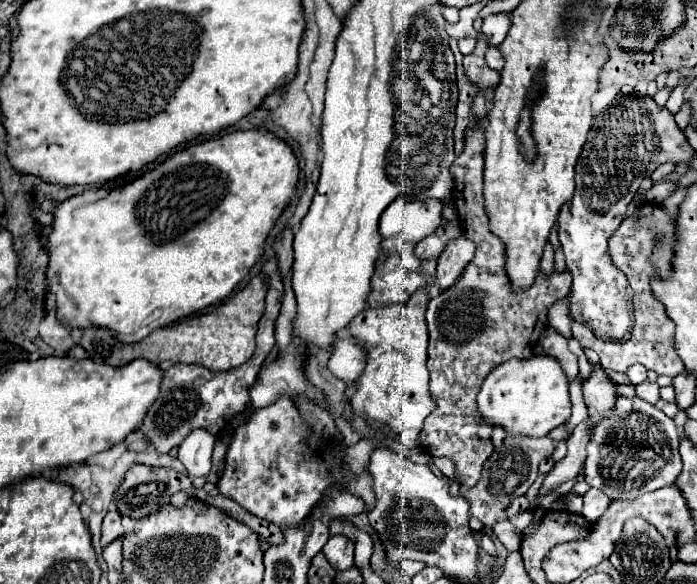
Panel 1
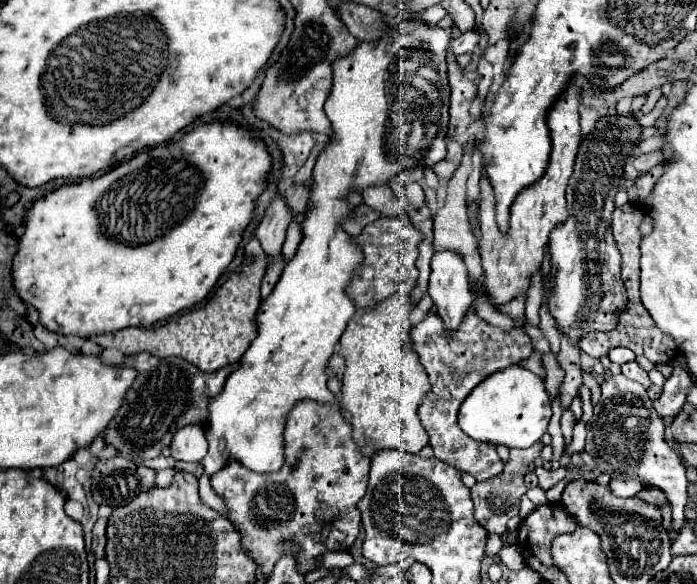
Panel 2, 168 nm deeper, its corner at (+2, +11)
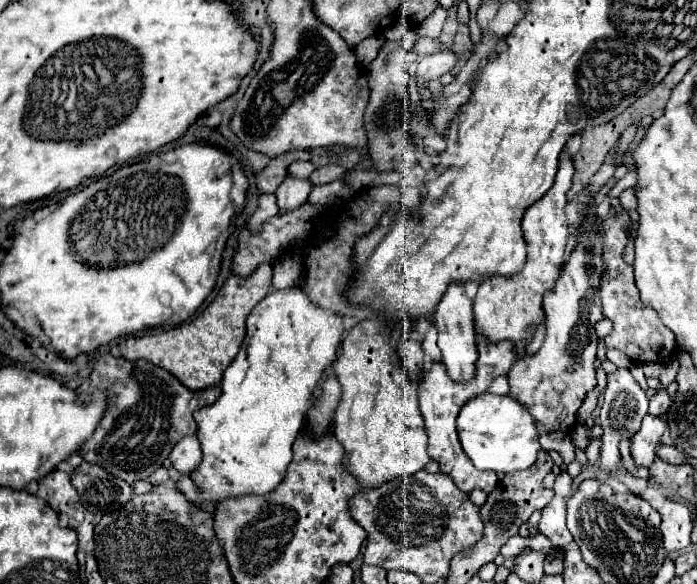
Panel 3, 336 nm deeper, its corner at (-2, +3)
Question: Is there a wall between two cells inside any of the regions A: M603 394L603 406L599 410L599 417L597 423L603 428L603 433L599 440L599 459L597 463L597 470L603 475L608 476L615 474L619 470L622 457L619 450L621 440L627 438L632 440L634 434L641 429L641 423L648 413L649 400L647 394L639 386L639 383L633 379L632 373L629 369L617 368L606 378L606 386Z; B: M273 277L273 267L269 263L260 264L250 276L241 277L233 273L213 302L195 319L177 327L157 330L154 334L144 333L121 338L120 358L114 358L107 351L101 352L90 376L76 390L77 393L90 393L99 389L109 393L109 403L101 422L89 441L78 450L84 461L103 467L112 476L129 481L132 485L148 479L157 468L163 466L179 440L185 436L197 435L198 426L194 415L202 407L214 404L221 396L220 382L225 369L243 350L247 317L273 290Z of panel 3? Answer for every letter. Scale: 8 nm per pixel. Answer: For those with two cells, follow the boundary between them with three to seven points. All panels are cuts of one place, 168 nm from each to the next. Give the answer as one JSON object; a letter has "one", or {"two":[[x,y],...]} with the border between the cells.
{"A":"one","B":{"two":[[121,357],[129,360],[142,358],[155,363],[170,371],[192,389],[219,385]]}}

